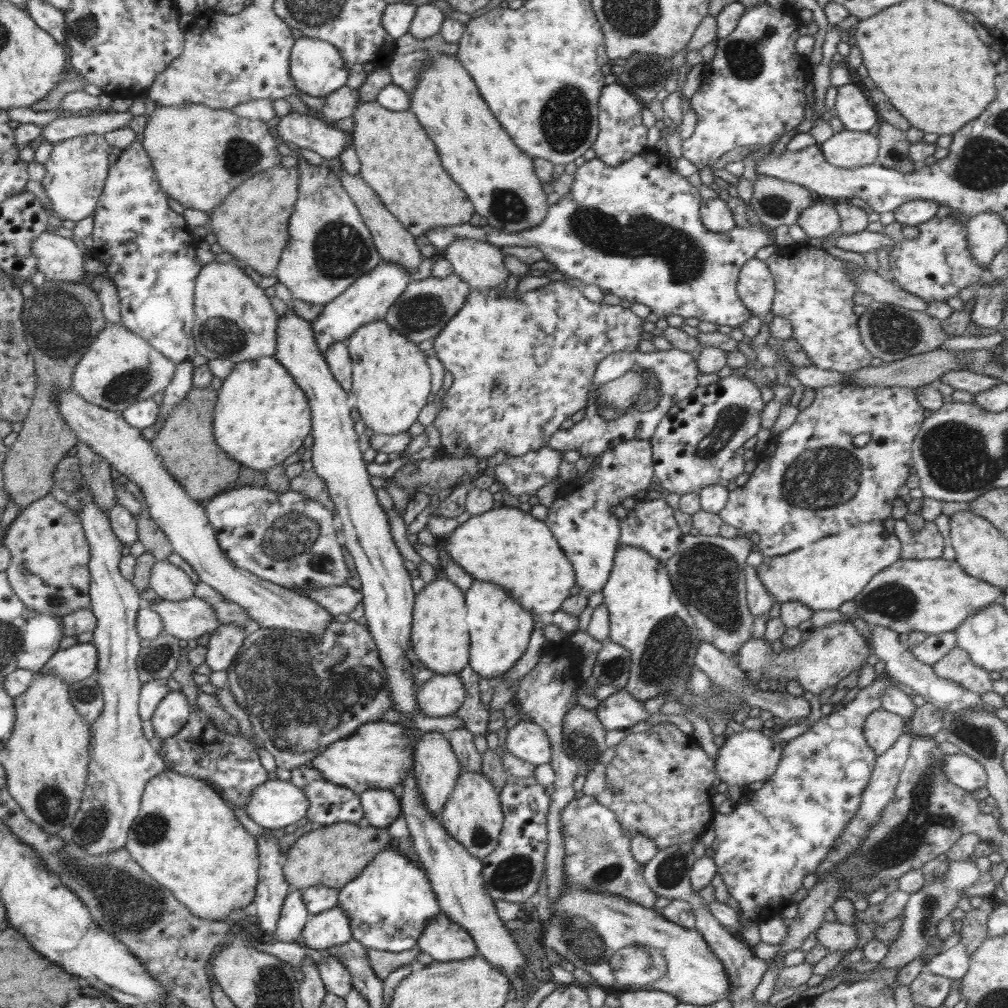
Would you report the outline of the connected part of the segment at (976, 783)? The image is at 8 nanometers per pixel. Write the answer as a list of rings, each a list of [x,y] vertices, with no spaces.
[[[963,753],[946,755],[944,763],[944,775],[956,786],[970,792],[987,786],[987,773],[974,758]]]

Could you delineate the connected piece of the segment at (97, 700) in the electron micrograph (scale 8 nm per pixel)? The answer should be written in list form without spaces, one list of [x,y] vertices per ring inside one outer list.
[[[92,673],[81,682],[70,685],[70,703],[74,705],[80,717],[88,723],[96,721],[104,710],[103,691],[98,685],[97,673]]]

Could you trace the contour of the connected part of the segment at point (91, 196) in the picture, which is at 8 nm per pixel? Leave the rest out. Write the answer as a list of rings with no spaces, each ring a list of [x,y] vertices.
[[[83,134],[53,144],[52,153],[44,163],[46,175],[41,184],[50,198],[53,211],[61,221],[78,223],[93,216],[98,206],[98,197],[102,194],[110,160],[111,146],[102,134]]]

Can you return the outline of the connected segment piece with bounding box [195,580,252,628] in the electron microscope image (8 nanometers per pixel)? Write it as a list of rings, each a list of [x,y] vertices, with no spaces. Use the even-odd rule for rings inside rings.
[[[199,580],[195,583],[195,596],[213,606],[219,624],[235,624],[248,628],[248,624],[252,622],[251,616],[239,604],[228,600],[216,589]]]

